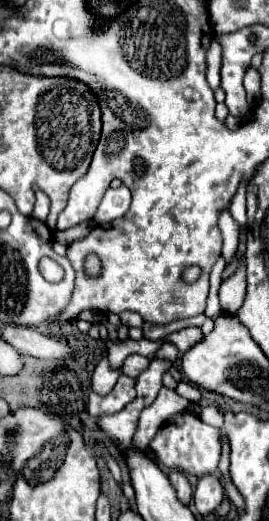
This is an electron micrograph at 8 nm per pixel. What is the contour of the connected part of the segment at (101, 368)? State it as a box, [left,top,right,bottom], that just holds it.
[91,358,121,394]

